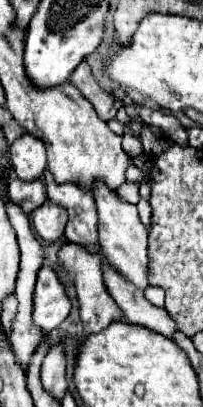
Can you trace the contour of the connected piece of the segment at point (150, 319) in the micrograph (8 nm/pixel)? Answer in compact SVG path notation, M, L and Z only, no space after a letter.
M103 261L101 271L103 271L103 283L105 283L109 295L121 307L121 311L125 313L125 319L129 323L153 329L165 337L171 337L177 331L171 315L165 309L151 305L143 297L143 291L133 287L133 283L129 283L127 279L123 279L113 267L109 267L109 263Z

